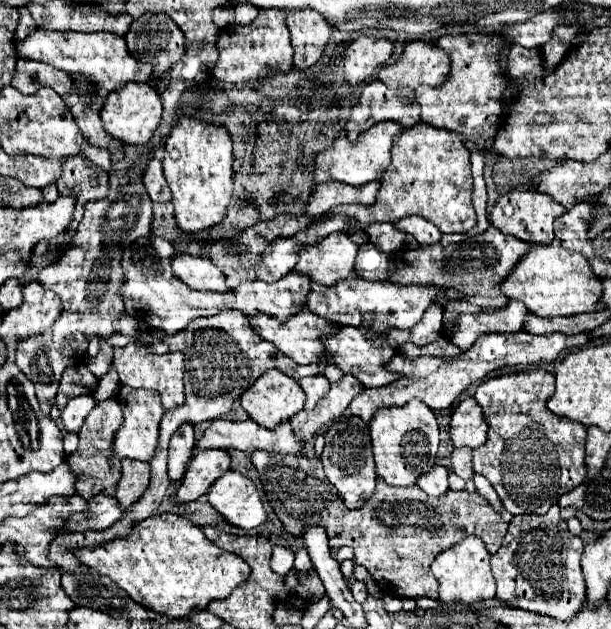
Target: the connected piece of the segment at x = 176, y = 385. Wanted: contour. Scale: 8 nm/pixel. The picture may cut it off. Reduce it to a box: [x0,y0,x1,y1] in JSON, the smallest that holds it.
[112,343,184,409]

